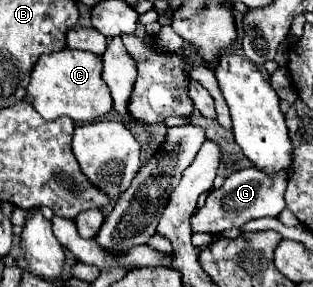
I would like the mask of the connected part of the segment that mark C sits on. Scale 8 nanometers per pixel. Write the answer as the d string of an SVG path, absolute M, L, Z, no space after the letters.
M63 48L55 54L45 54L39 58L31 72L31 82L27 86L25 102L29 102L45 120L55 120L69 116L77 124L93 122L113 108L113 98L109 86L101 78L101 62L97 54L85 50Z

